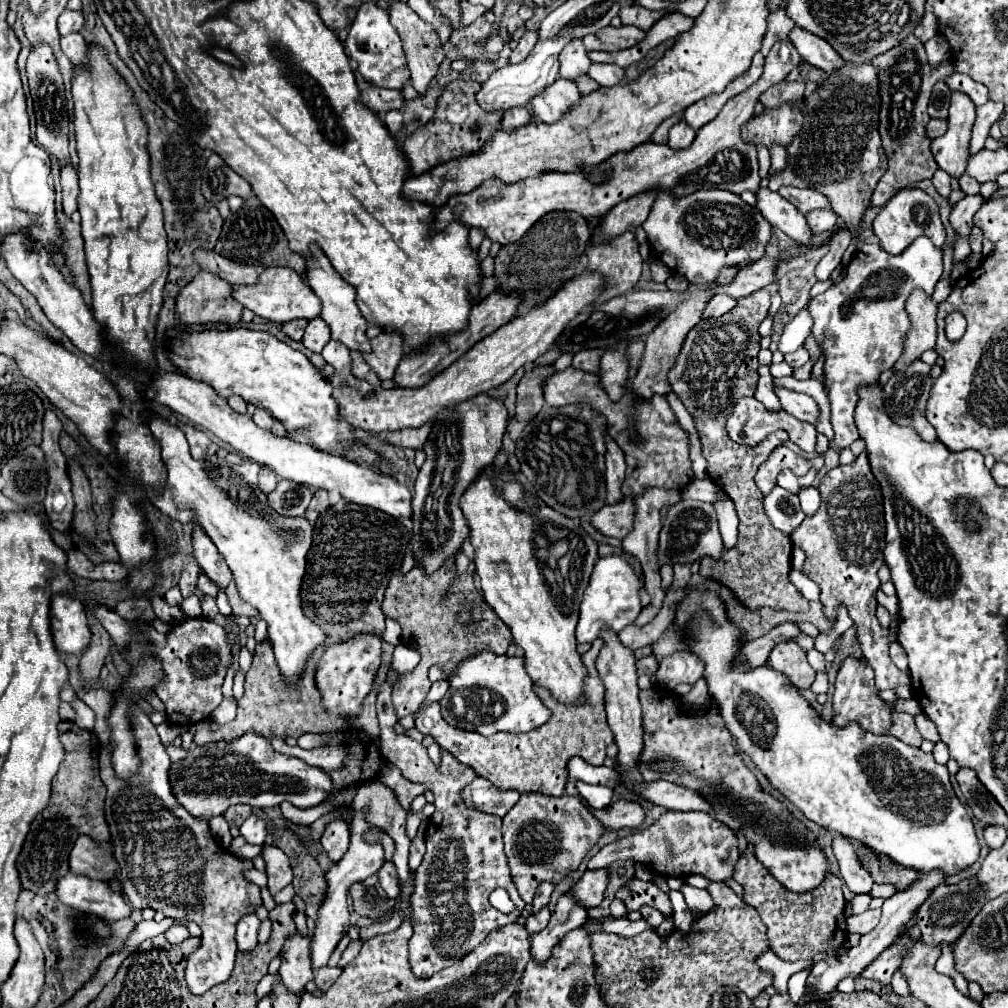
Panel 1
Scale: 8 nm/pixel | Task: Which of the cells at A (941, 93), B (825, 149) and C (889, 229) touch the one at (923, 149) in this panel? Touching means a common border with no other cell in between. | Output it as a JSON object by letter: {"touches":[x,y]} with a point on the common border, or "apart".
{"A":{"touches":[930,97]},"B":{"touches":[878,131]},"C":{"touches":[894,193]}}

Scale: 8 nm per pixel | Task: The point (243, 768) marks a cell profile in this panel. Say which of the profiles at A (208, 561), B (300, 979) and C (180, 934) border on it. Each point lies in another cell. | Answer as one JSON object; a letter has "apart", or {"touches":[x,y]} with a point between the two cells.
{"A":"apart","B":"apart","C":"apart"}

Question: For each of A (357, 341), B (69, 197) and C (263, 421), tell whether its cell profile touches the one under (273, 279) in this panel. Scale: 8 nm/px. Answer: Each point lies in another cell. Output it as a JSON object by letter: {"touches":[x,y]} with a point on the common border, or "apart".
{"A":{"touches":[315,294]},"B":"apart","C":"apart"}

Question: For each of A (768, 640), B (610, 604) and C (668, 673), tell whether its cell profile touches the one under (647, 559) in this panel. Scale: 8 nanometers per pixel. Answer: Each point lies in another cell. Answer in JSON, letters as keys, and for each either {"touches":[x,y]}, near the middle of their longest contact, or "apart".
{"A":"apart","B":{"touches":[639,614]},"C":"apart"}

